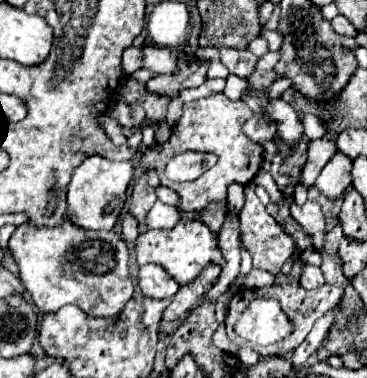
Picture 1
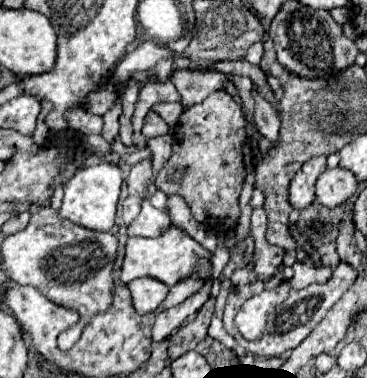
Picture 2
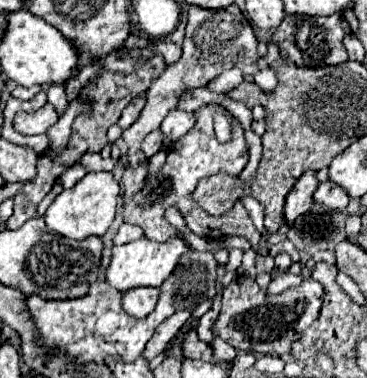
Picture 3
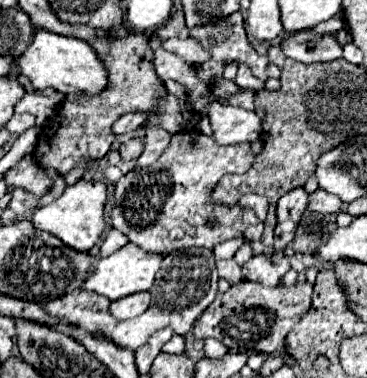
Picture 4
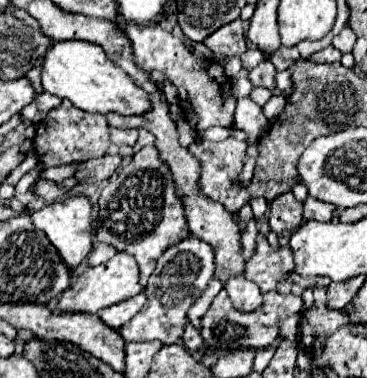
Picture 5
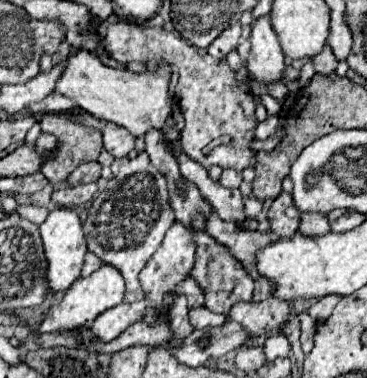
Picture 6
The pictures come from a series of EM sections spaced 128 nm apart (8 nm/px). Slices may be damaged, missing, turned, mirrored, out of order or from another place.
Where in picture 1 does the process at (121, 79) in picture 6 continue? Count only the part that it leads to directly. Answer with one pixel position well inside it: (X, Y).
(11, 33)

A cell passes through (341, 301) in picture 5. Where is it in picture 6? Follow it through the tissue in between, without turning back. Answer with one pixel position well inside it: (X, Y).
(320, 310)

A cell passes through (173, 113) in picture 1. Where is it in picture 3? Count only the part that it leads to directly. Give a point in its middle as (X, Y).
(216, 40)

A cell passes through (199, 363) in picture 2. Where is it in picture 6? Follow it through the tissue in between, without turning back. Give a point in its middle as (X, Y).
(249, 360)

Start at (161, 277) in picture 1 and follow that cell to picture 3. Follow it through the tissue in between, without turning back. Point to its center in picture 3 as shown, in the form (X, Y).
(139, 303)

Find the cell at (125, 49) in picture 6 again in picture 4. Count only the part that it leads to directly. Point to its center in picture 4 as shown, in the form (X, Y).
(168, 65)

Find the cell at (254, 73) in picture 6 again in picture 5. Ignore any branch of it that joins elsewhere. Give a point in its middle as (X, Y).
(264, 32)

